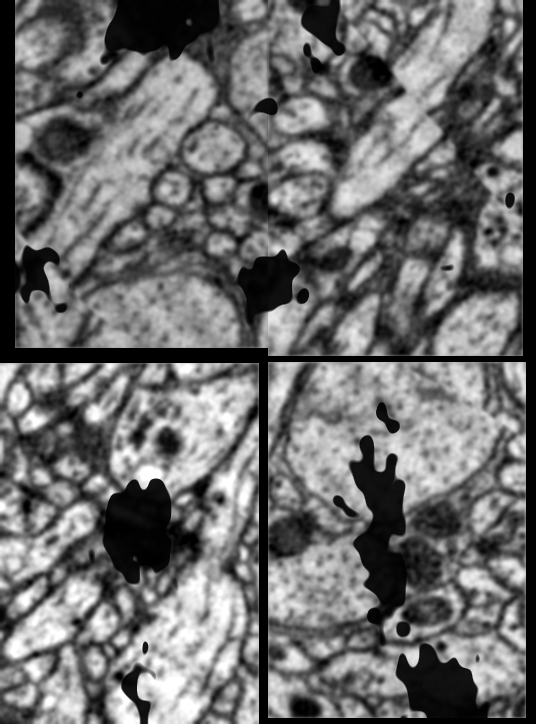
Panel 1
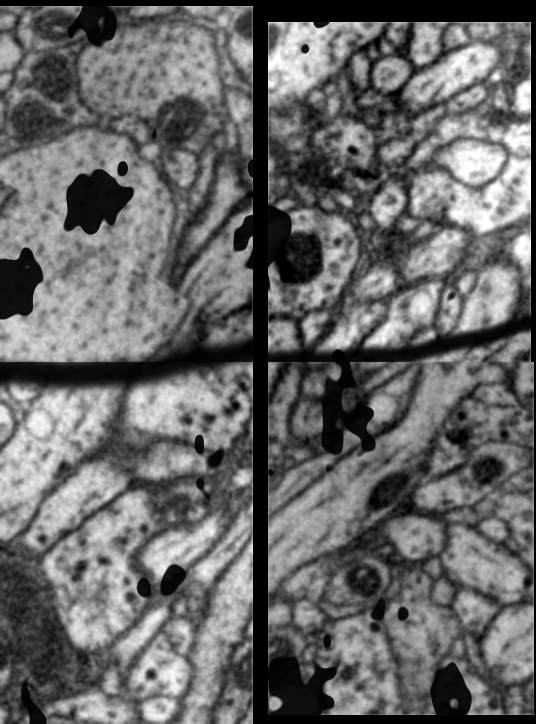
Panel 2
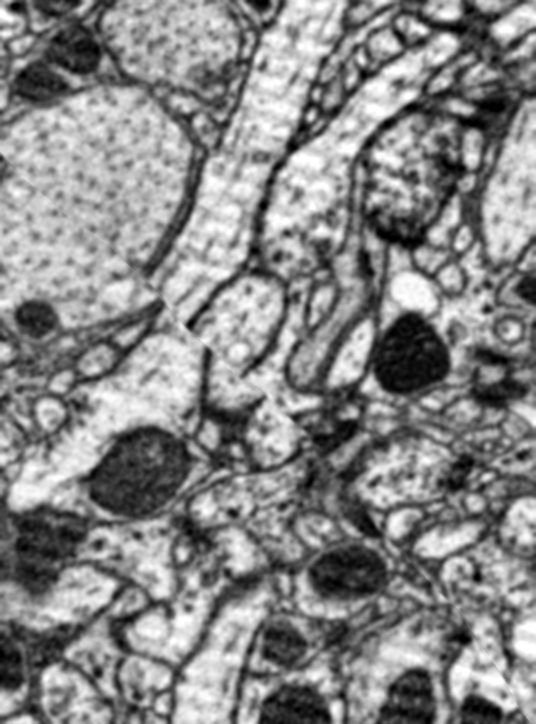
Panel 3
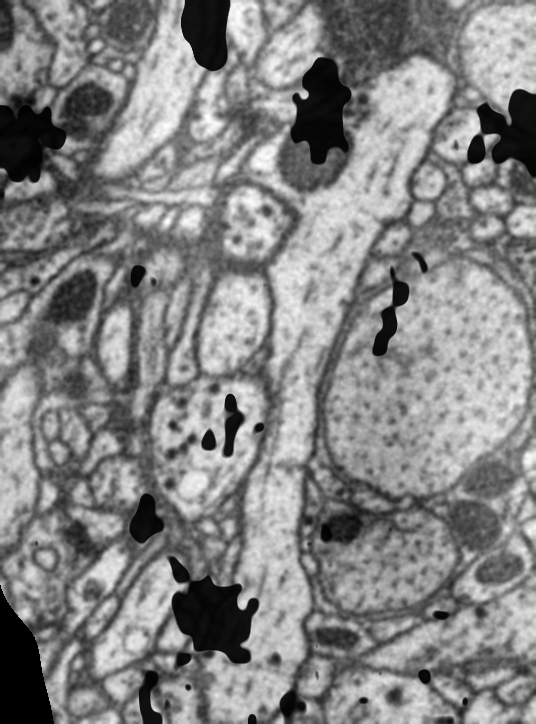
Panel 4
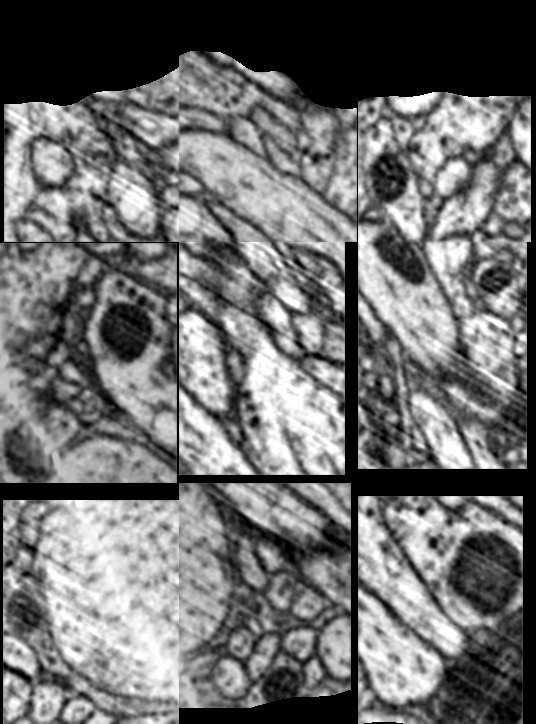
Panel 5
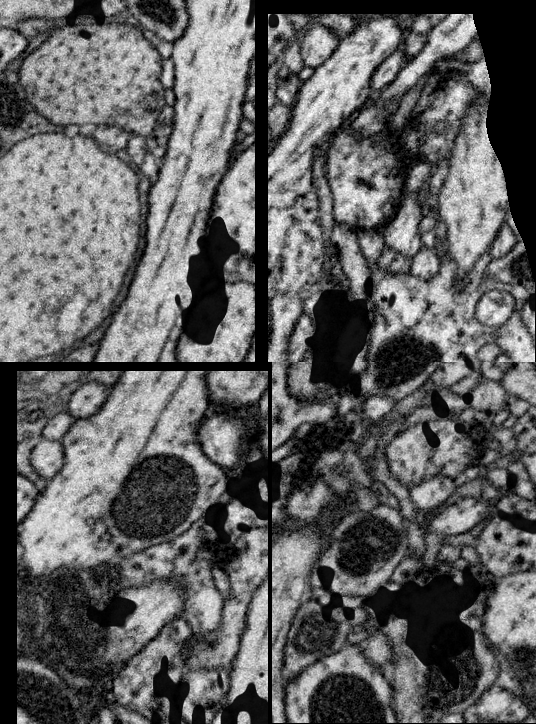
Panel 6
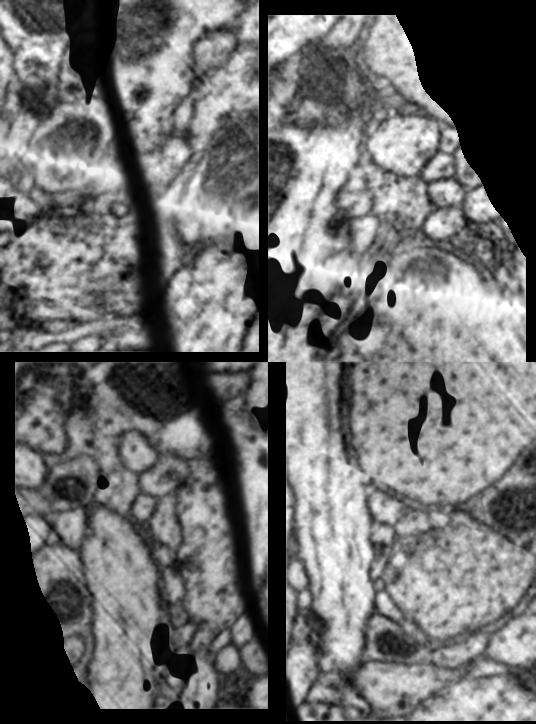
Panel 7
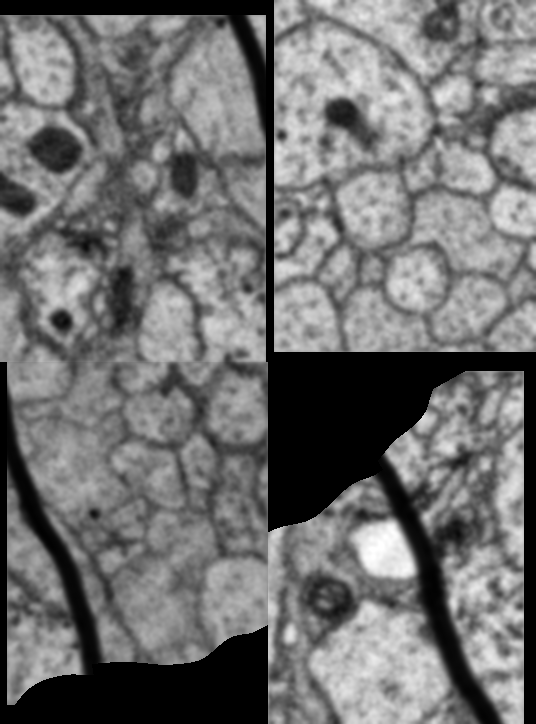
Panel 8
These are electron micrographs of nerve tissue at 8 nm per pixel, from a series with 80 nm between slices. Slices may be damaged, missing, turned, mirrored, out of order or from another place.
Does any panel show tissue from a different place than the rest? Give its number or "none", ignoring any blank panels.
8

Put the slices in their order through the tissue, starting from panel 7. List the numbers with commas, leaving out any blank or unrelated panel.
7, 3, 6, 4, 1, 2, 5

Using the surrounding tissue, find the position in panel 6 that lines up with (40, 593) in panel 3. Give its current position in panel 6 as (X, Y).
(80, 635)

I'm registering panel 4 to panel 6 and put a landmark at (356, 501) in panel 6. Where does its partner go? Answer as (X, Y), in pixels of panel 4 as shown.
(100, 161)

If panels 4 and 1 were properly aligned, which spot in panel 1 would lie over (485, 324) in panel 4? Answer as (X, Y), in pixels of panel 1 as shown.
(200, 339)

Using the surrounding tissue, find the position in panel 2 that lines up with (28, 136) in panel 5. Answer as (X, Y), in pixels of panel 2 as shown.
(505, 142)

